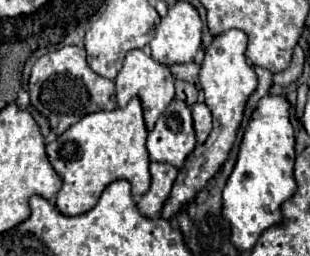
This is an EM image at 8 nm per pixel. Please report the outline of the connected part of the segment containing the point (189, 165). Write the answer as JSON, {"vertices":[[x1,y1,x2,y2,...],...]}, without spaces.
{"vertices":[[227,30,215,36,211,46,205,50,205,58,201,62,201,72,199,72,199,84,205,92,205,104,213,114,213,130,205,140,205,144,199,144,185,160,173,184,171,196,161,212,161,216,167,220,173,218,181,208,185,208,199,194,199,190,209,182,209,178,221,168,221,164,229,156,229,150,235,142,237,128,243,120,245,102,251,96,251,92,257,88,257,76,253,72,253,66,245,58,245,50,247,50,247,36,241,30]]}

